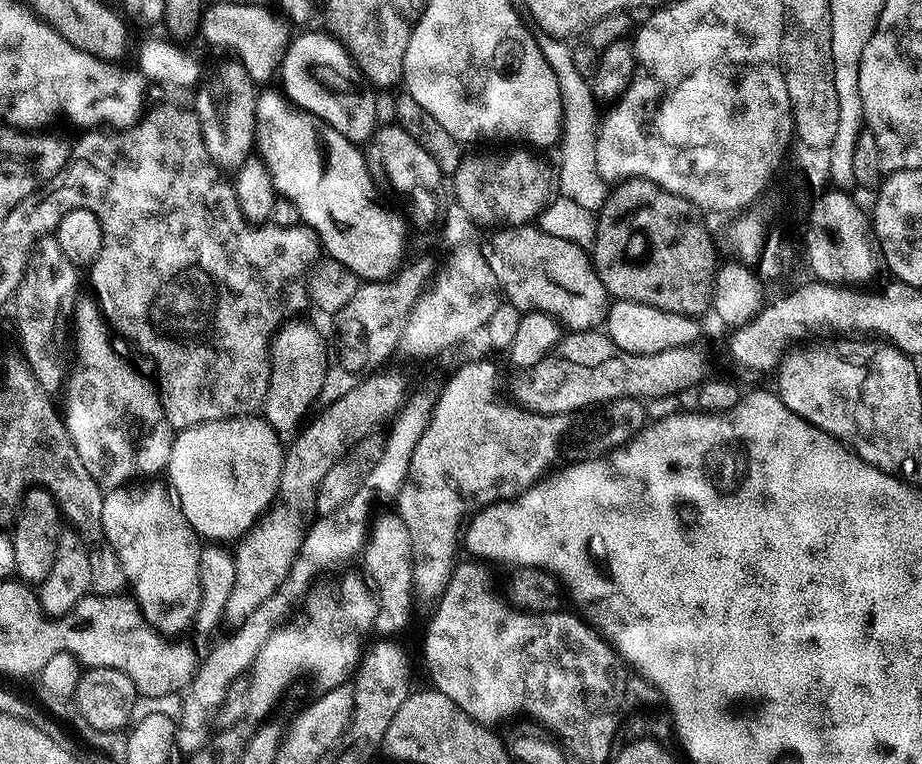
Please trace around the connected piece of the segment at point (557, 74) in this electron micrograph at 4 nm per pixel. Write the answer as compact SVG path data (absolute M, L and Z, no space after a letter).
M537 31L535 38L542 50L542 58L546 58L550 70L554 70L554 78L558 78L558 90L562 94L564 131L562 141L558 146L558 151L560 151L560 168L558 164L559 195L575 202L576 205L581 205L583 209L590 210L595 214L599 213L600 207L604 205L608 197L610 184L609 181L602 178L602 174L598 174L598 154L596 153L597 98L592 92L590 81L582 78L582 74L578 74L578 70L574 66L572 48L568 46L564 48L565 41L561 37Z

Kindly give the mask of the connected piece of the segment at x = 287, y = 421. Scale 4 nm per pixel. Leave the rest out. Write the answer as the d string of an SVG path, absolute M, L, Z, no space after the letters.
M302 324L287 328L285 327L275 337L271 347L272 382L268 385L268 396L264 400L262 409L263 419L268 421L275 432L281 434L295 433L313 411L312 403L320 400L330 359L329 345L327 343L324 345L318 329Z

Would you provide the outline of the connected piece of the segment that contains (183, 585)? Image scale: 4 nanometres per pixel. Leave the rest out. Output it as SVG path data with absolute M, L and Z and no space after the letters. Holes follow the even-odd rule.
M136 482L105 491L102 524L121 560L131 595L146 613L149 624L159 625L159 620L172 624L176 620L178 627L189 627L199 609L202 548L196 545L197 534L180 513L175 499L152 483L156 482ZM159 611L164 613L160 616Z

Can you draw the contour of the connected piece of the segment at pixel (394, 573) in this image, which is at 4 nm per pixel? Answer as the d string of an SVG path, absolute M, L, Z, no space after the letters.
M399 519L375 521L368 537L367 545L362 553L364 568L372 579L371 591L377 602L375 631L400 632L412 620L412 592L414 596L414 581L412 578L412 561L414 553L410 534L406 525Z

